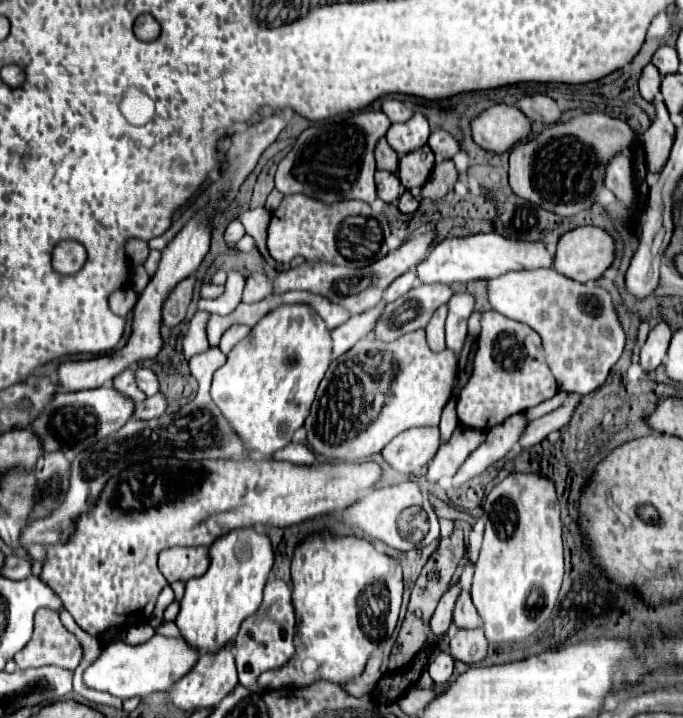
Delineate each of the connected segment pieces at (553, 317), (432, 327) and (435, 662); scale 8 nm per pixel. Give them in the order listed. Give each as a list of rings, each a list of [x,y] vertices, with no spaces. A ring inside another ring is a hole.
[[[555,268],[507,272],[489,280],[489,302],[493,310],[531,326],[541,336],[547,364],[565,392],[591,394],[607,380],[623,354],[627,336],[611,294],[593,282],[575,282]]]
[[[447,304],[439,306],[435,310],[433,318],[429,320],[425,332],[427,332],[427,344],[433,352],[441,352],[445,348],[445,318],[447,318]]]
[[[435,652],[435,654],[429,658],[427,670],[429,670],[431,678],[433,678],[437,684],[443,684],[443,682],[447,682],[447,680],[451,678],[453,666],[455,666],[455,662],[453,662],[453,658],[451,658],[447,652]]]

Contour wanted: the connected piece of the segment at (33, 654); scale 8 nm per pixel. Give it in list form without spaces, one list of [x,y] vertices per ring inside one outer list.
[[[39,608],[35,614],[33,638],[19,654],[15,654],[15,662],[21,670],[49,664],[75,670],[81,662],[81,644],[61,624],[55,610]]]

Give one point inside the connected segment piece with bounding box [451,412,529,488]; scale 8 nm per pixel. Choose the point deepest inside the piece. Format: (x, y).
(502, 438)

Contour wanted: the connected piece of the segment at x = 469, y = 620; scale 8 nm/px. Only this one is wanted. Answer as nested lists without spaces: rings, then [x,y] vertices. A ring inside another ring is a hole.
[[[463,586],[461,588],[461,594],[455,602],[455,612],[453,612],[453,618],[455,618],[455,624],[459,628],[475,628],[481,624],[479,620],[479,614],[471,602],[471,596],[469,596],[469,588]]]

